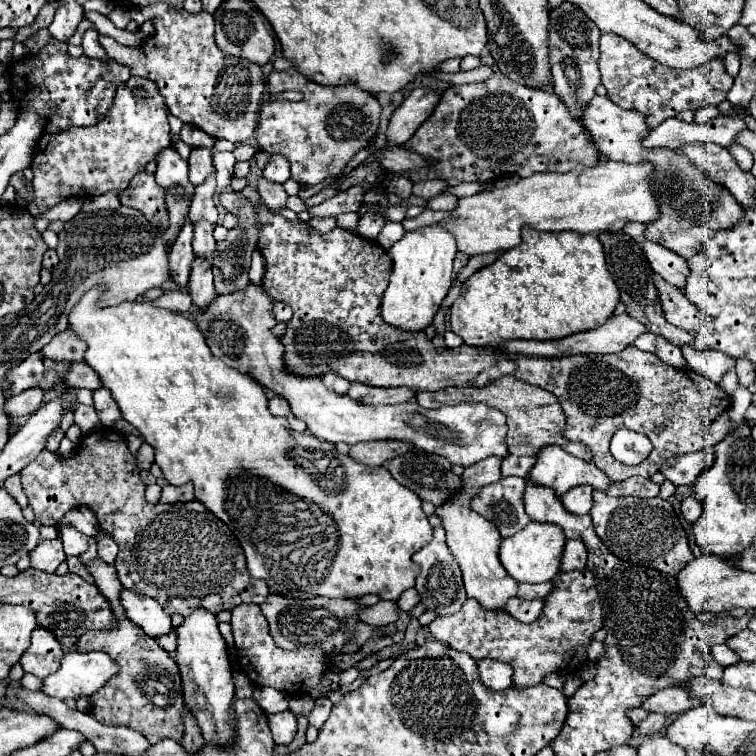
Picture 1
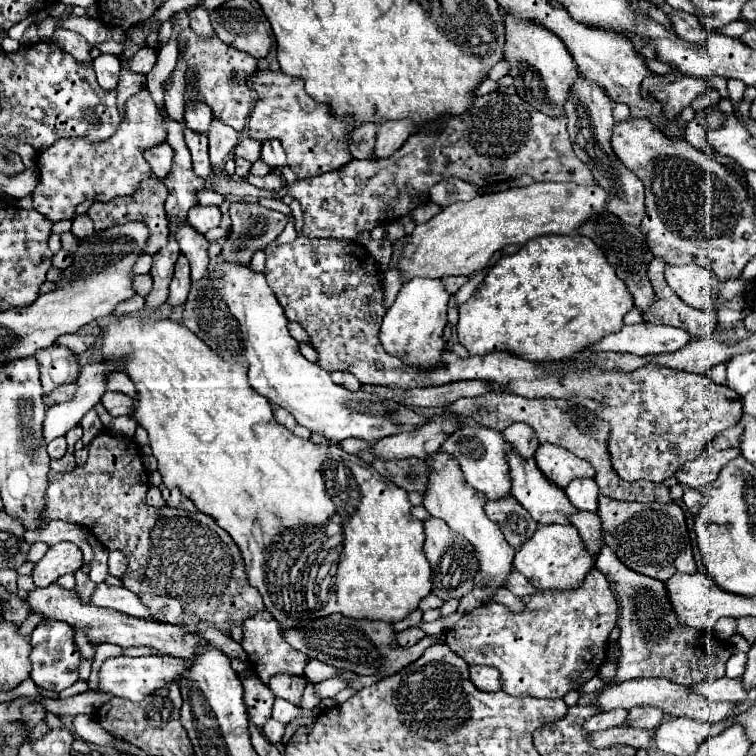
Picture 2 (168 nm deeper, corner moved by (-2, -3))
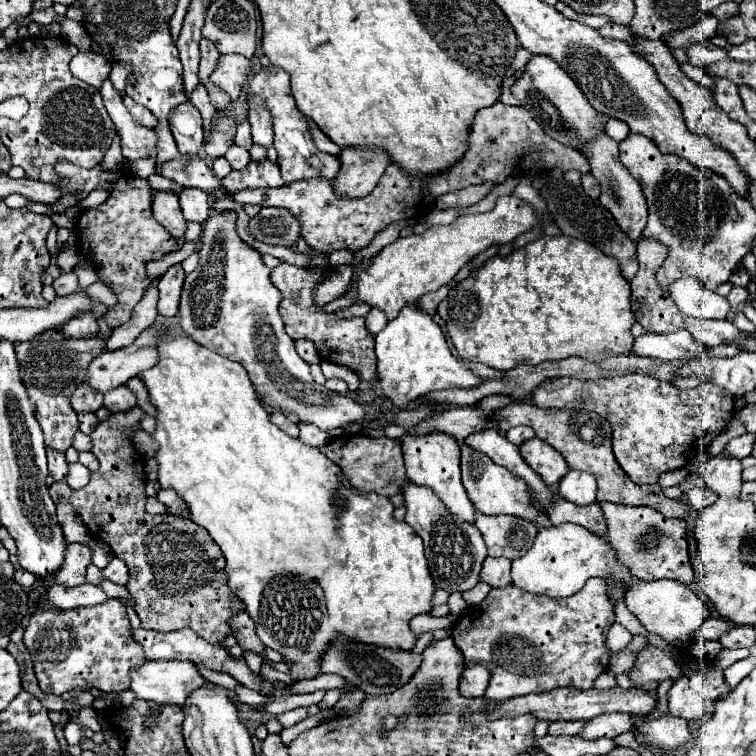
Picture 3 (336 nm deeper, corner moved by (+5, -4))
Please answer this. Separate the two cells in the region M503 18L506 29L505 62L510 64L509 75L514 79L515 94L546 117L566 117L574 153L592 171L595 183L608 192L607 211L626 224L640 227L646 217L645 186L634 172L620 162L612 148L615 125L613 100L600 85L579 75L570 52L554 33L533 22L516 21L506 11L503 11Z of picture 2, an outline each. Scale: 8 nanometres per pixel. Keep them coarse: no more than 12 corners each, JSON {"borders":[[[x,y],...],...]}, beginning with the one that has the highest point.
{"borders":[[[503,11],[518,97],[565,117],[579,70],[554,33]],[[579,75],[566,101],[574,153],[640,227],[645,186],[612,148],[613,100]]]}

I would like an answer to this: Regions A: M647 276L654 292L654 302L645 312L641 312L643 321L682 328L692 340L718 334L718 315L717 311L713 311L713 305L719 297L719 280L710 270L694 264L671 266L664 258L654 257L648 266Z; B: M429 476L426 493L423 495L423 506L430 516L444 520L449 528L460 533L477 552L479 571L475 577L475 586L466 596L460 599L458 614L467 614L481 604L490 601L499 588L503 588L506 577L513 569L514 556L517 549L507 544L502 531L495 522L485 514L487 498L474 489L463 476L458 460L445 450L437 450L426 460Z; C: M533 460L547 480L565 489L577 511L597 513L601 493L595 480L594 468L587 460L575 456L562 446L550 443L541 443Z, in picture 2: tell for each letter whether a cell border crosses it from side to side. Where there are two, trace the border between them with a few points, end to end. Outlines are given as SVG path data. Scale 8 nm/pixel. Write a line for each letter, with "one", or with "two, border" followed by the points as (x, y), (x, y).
A: two, border (667, 264), (663, 271), (667, 285), (691, 307), (705, 310), (712, 309)
B: one
C: two, border (594, 478), (575, 478), (565, 489)

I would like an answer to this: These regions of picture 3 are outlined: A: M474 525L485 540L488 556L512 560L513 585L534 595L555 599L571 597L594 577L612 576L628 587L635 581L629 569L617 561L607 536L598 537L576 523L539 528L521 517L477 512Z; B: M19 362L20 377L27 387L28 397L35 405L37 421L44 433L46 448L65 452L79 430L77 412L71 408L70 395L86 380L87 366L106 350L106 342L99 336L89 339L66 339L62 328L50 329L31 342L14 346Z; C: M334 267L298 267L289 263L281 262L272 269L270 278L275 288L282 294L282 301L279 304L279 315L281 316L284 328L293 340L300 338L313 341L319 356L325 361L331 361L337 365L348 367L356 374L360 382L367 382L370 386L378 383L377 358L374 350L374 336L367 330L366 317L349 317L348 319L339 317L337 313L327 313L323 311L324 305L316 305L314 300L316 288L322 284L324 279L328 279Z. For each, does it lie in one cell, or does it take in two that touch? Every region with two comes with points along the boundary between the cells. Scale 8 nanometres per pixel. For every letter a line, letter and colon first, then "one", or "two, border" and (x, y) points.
A: two, border (539, 528), (532, 545), (521, 556), (512, 560)
B: one
C: one

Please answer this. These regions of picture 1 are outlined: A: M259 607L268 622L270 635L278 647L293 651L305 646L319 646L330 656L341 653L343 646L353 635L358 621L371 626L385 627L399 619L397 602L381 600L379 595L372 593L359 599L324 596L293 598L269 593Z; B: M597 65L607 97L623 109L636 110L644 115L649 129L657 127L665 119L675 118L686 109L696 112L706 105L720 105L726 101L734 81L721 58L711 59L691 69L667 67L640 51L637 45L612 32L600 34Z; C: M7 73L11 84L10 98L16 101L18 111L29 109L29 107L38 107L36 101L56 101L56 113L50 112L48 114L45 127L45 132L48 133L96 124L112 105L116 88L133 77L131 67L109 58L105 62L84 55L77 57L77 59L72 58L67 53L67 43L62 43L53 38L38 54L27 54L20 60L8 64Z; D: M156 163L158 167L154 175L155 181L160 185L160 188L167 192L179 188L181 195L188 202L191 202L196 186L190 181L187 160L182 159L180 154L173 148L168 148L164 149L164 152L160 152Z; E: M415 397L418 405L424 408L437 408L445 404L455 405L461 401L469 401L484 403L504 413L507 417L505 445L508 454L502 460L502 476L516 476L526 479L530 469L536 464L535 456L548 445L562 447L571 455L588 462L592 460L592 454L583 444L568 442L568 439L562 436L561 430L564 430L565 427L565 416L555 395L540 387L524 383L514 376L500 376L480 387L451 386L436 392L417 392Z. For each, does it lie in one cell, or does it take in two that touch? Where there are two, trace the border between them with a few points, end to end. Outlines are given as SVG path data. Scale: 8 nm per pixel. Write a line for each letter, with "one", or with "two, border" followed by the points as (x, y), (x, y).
A: two, border (380, 600), (374, 604), (363, 605), (356, 612), (359, 620)
B: one
C: one
D: one
E: two, border (508, 454), (522, 455), (535, 455)

